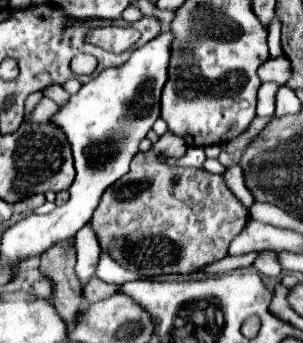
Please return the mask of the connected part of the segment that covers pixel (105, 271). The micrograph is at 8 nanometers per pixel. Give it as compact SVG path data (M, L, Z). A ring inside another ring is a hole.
M101 251L95 277L99 277L101 281L119 283L119 285L123 285L123 283L127 283L127 281L133 281L133 279L145 279L141 273L131 273L131 271L123 269L123 267L121 267L119 263L115 263L105 251Z

